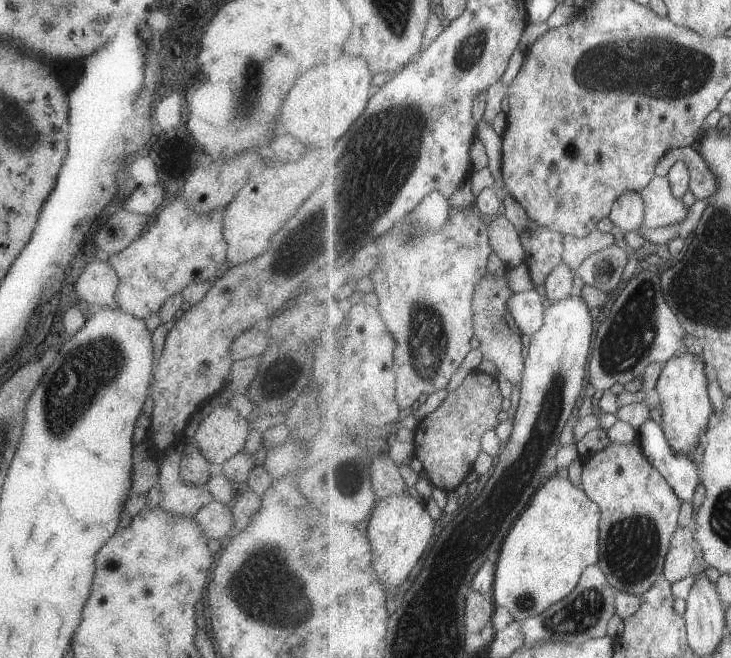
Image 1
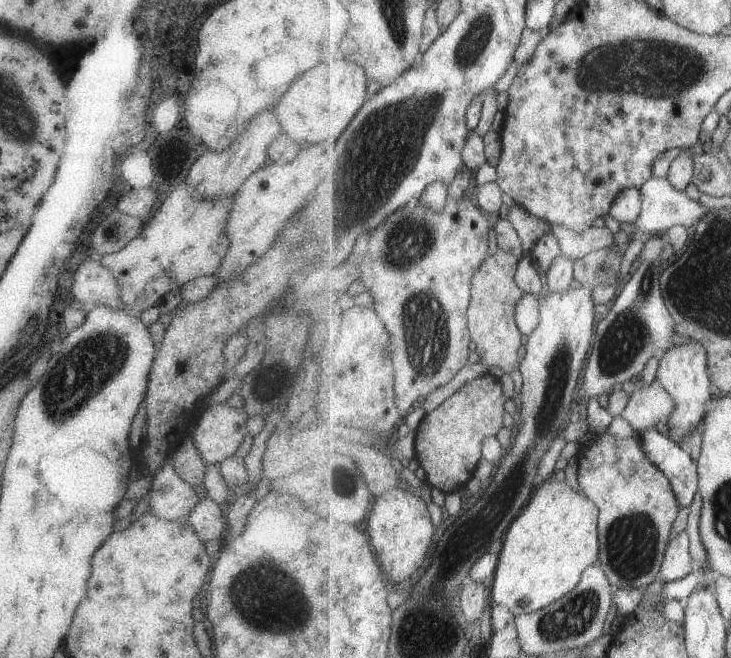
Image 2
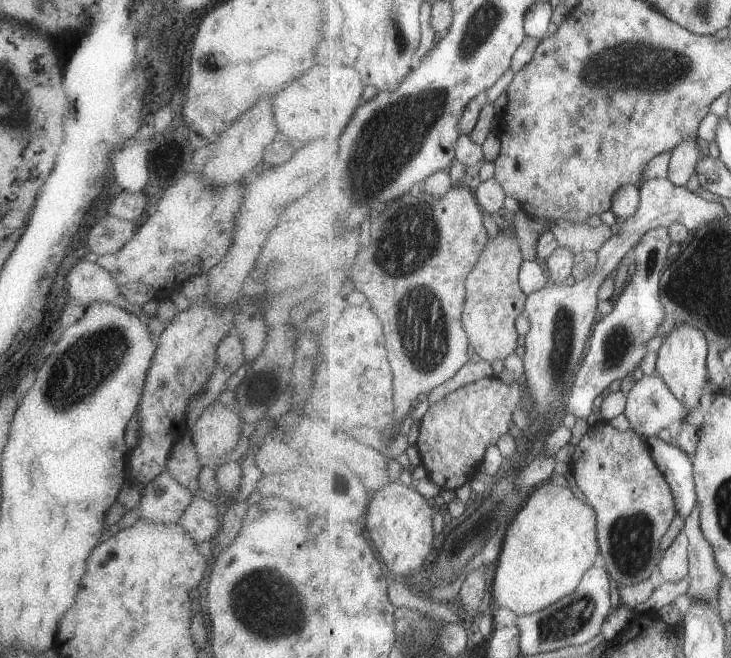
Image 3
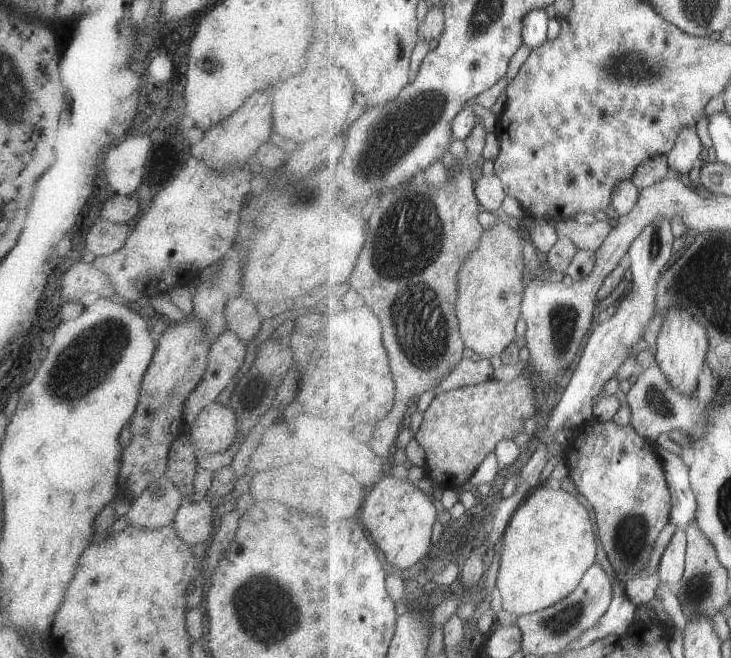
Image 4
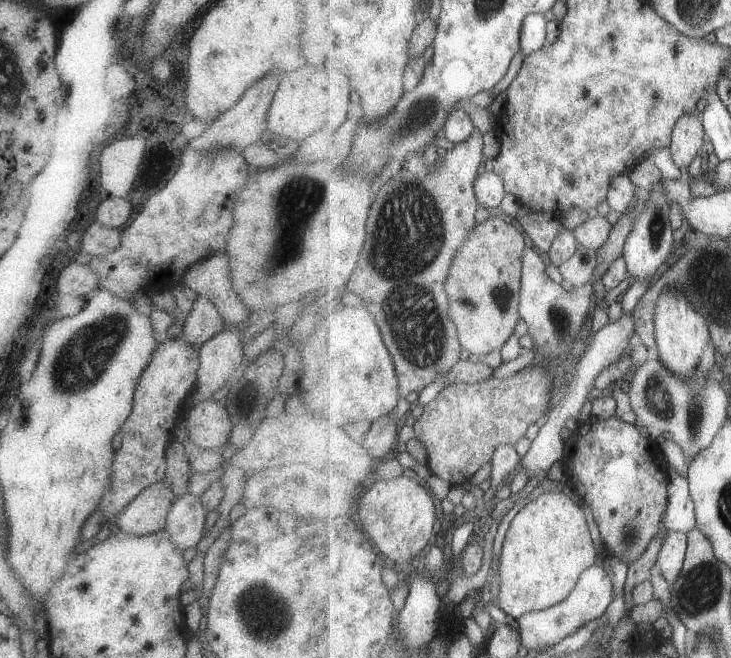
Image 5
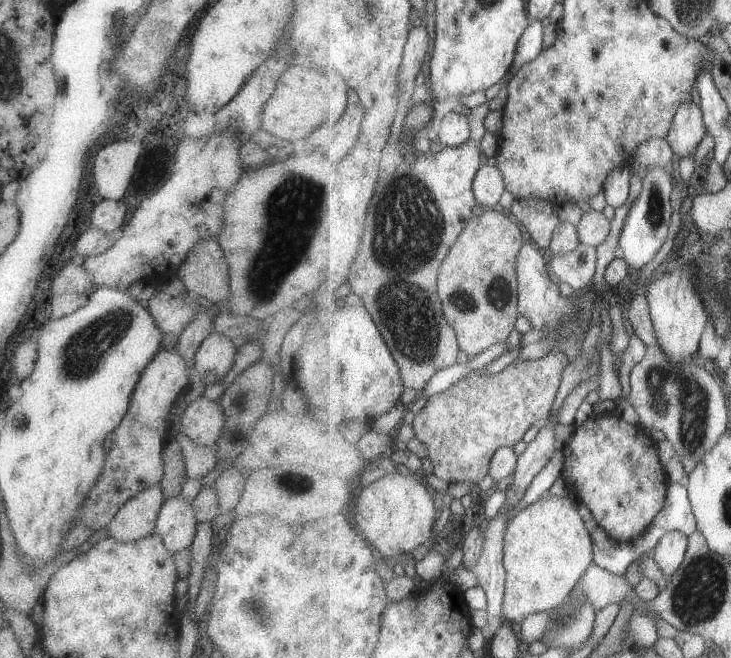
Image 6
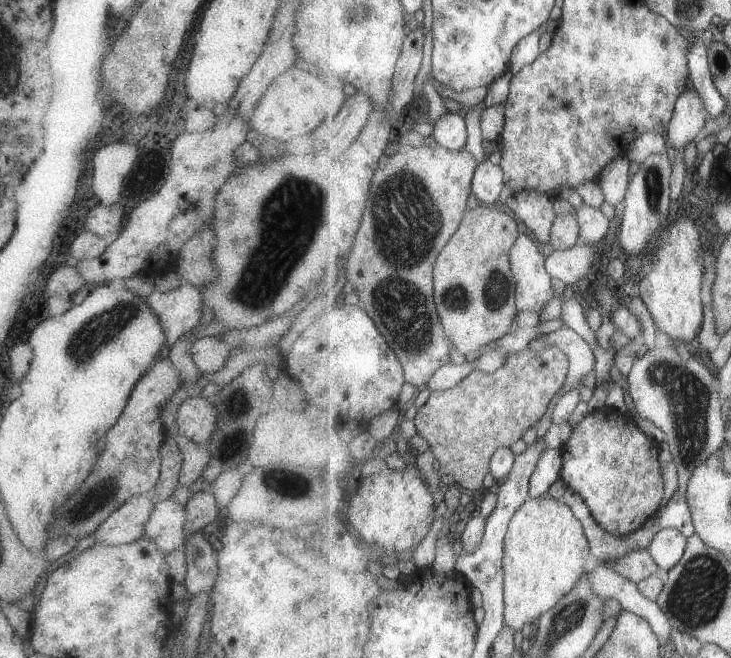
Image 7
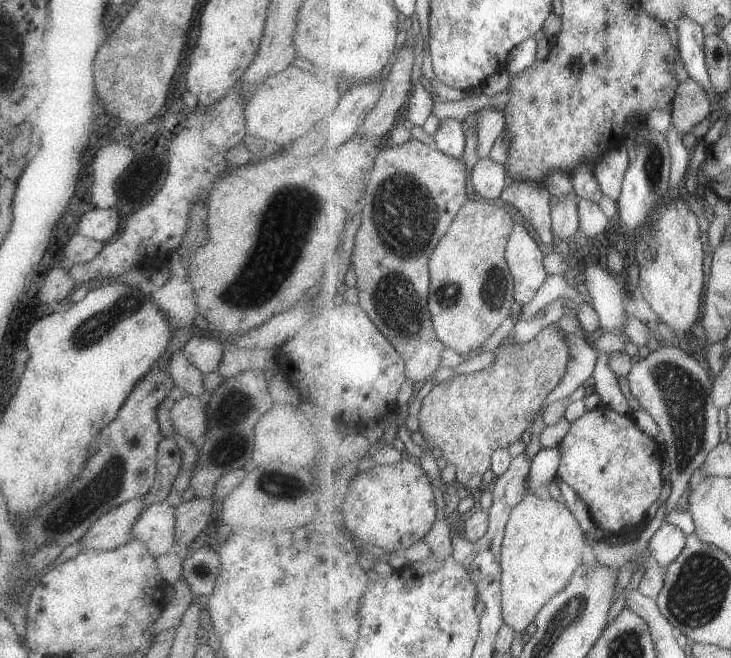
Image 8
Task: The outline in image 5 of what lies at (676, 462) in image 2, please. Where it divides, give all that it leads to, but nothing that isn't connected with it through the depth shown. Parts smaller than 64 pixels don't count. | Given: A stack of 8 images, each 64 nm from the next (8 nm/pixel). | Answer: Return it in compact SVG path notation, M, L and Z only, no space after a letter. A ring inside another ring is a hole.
M669 468L668 508L660 522L660 532L683 531L688 533L696 524L696 504L690 493L688 475Z

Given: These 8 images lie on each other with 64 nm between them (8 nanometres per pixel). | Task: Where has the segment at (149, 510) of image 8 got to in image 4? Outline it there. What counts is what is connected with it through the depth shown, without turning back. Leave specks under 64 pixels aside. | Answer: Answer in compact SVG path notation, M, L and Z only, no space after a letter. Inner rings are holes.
M197 490L190 495L183 495L175 513L171 527L187 546L202 544L215 532L214 508L204 499L204 494Z

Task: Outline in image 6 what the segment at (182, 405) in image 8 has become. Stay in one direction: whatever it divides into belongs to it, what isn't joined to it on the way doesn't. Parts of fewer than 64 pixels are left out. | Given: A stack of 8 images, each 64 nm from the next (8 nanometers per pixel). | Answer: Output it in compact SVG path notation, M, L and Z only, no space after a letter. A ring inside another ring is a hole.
M197 397L184 409L180 431L196 445L212 447L222 435L226 420L216 401Z

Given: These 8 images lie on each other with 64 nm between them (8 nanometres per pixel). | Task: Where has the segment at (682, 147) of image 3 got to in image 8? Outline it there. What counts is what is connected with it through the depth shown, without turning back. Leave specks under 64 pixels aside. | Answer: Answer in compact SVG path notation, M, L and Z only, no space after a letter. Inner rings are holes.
M691 76L677 89L670 113L679 137L689 134L701 120L714 116L708 92Z

